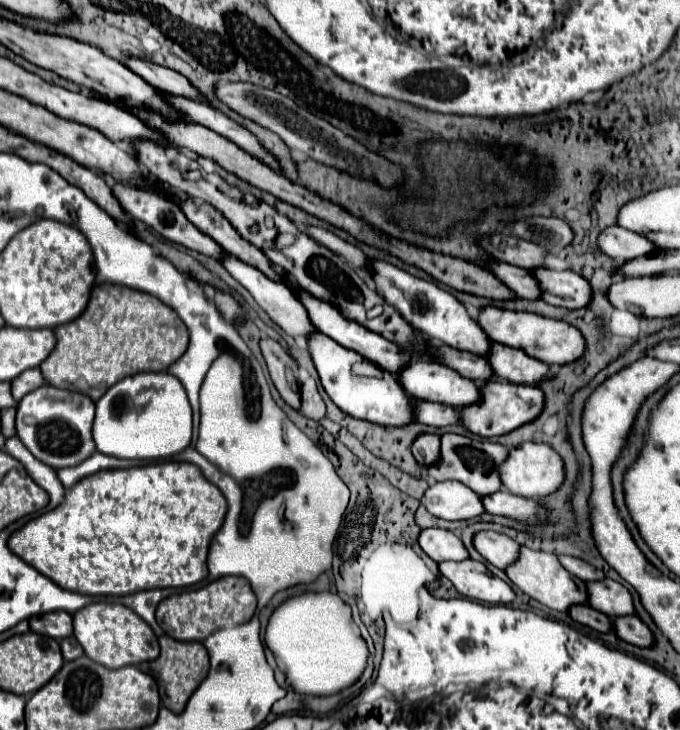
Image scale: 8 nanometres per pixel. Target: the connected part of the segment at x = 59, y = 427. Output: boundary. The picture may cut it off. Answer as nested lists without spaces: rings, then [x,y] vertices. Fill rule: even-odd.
[[[41,385],[39,389],[27,393],[17,405],[15,429],[23,445],[53,469],[79,465],[83,459],[95,453],[95,443],[91,437],[91,423],[95,415],[95,403],[77,391],[57,389],[53,385]]]

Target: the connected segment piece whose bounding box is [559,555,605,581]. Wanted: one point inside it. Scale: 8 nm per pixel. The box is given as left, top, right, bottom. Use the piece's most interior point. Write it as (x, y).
(578, 567)

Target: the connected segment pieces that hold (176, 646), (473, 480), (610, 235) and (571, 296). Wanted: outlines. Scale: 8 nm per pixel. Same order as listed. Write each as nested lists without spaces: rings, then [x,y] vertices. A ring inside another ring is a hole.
[[[169,635],[159,637],[159,647],[161,647],[161,653],[155,661],[149,663],[149,667],[151,667],[151,673],[155,675],[155,679],[159,681],[163,705],[173,713],[181,713],[185,709],[185,703],[191,697],[191,693],[199,687],[199,683],[203,681],[203,677],[209,671],[209,655],[201,643],[177,641],[177,639],[171,639]]]
[[[445,433],[445,435],[441,435],[441,457],[437,459],[437,463],[433,463],[431,467],[423,467],[423,469],[435,481],[453,479],[453,481],[467,485],[477,495],[489,495],[491,491],[501,489],[497,467],[499,467],[499,463],[503,463],[505,457],[507,457],[507,449],[499,443],[477,441],[477,439],[471,439],[465,435],[457,435],[457,433]]]
[[[617,225],[607,227],[605,231],[599,233],[597,247],[601,253],[605,253],[615,261],[627,261],[657,251],[655,245],[649,243],[649,239],[643,239],[643,235],[621,229]]]
[[[535,267],[531,275],[535,275],[535,281],[541,287],[541,299],[549,305],[579,309],[587,305],[591,299],[589,283],[573,271],[555,271],[549,267]]]

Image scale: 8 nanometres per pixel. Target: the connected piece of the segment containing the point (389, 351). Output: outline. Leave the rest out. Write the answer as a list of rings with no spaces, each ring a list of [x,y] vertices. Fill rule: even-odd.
[[[299,285],[293,289],[293,293],[295,293],[295,297],[305,305],[311,323],[315,323],[315,329],[321,331],[321,333],[325,333],[325,335],[329,335],[331,339],[335,339],[335,341],[341,343],[343,347],[361,353],[367,361],[371,361],[371,363],[375,363],[377,367],[381,367],[381,369],[385,369],[385,371],[391,371],[391,373],[399,371],[399,367],[403,367],[403,363],[411,363],[411,357],[409,357],[405,351],[401,351],[395,343],[383,339],[383,335],[377,335],[375,331],[369,331],[367,327],[361,327],[359,323],[355,323],[355,321],[351,321],[351,319],[345,319],[345,317],[341,315],[341,311],[339,311],[337,307],[333,307],[331,303],[319,301],[317,297],[313,297],[313,295],[309,295],[307,291],[303,291]]]

